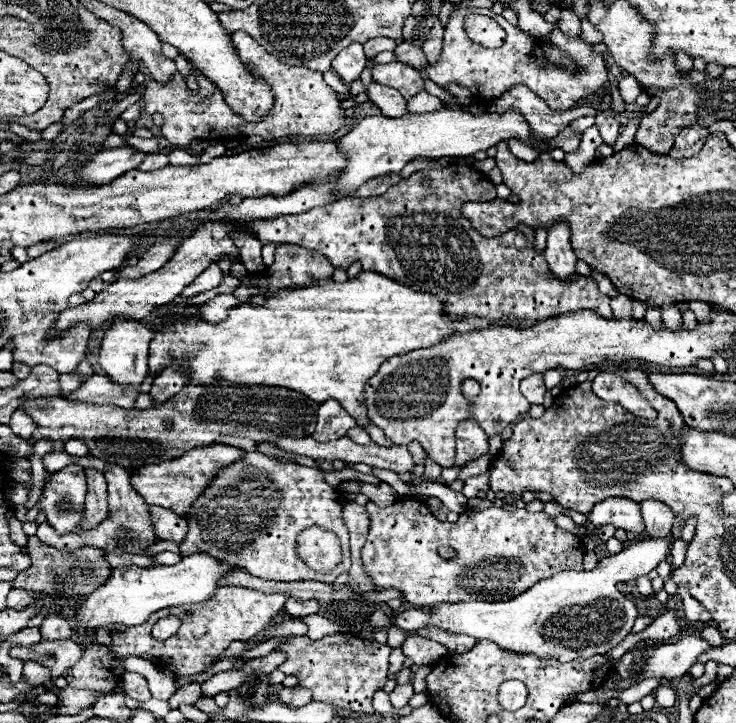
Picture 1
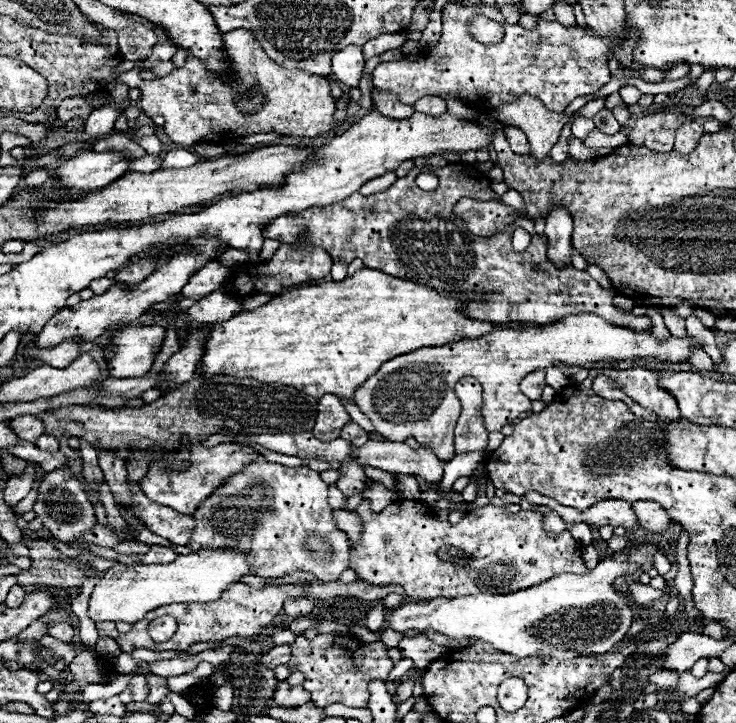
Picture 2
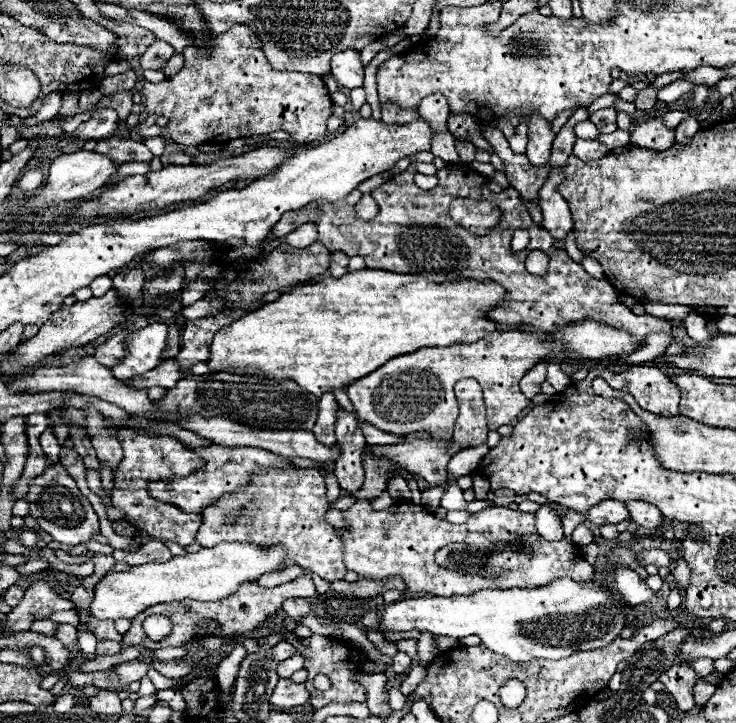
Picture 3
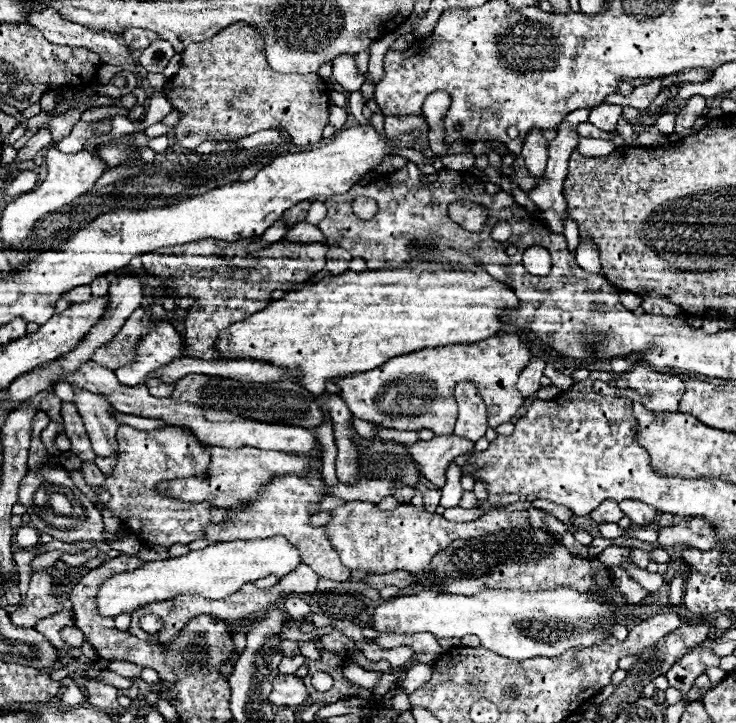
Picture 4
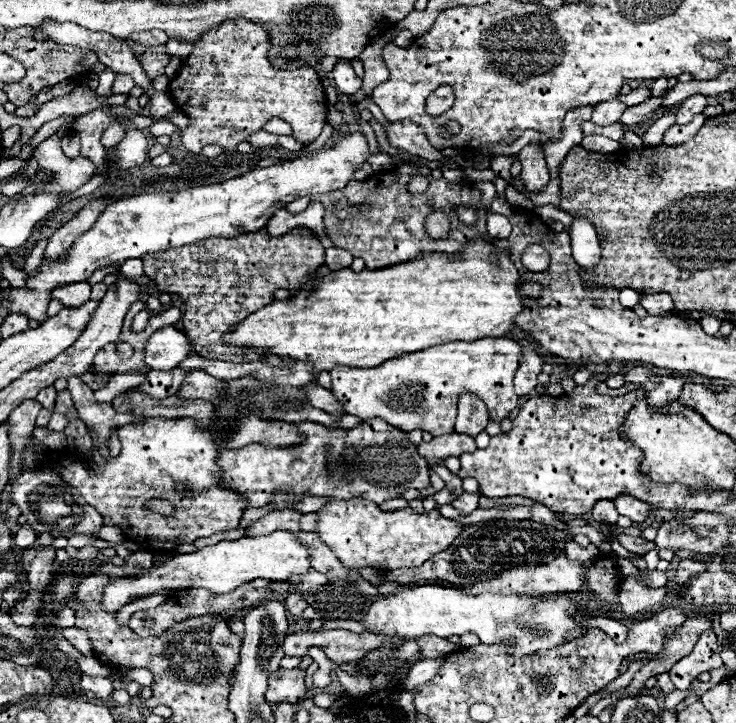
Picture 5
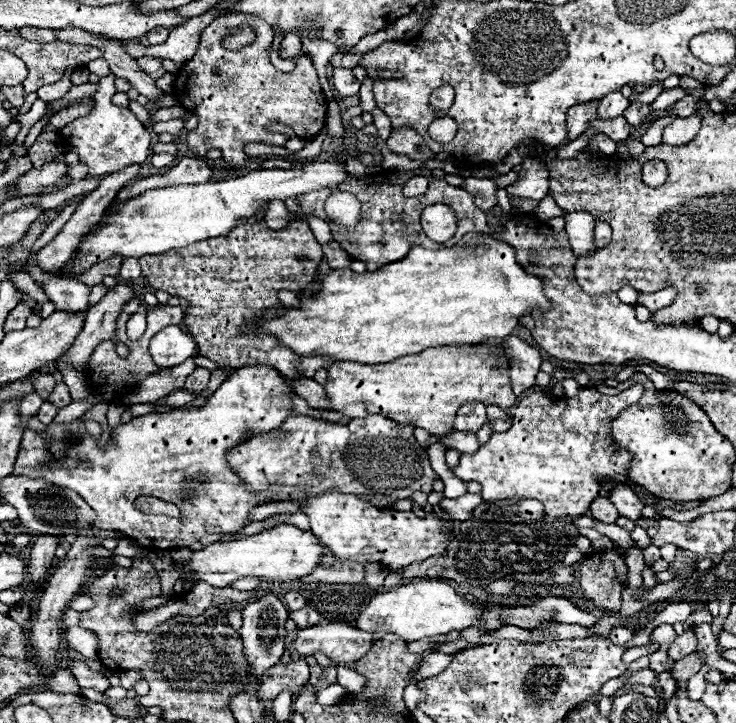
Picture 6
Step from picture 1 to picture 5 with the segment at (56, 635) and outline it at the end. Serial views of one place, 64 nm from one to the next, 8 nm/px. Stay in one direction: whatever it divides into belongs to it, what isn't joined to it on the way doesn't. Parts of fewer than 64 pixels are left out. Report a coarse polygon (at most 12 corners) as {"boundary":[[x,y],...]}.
{"boundary":[[64,628],[64,636],[84,656],[92,654],[92,642],[80,628]]}

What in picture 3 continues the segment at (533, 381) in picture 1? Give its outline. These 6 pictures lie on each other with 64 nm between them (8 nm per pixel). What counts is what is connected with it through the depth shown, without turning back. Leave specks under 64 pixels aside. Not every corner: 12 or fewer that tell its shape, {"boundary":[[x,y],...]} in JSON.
{"boundary":[[536,364],[522,380],[526,398],[540,394],[546,380],[546,364]]}

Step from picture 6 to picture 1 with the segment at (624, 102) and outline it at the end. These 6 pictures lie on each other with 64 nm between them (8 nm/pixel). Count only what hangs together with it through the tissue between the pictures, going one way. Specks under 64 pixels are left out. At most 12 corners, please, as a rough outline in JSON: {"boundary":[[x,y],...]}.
{"boundary":[[598,112],[596,126],[604,144],[614,146],[620,122],[612,112]]}

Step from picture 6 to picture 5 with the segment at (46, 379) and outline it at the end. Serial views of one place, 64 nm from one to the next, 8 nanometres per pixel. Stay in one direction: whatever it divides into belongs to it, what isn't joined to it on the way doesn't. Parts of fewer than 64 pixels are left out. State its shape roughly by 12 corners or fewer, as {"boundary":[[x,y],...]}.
{"boundary":[[53,386],[41,390],[36,400],[54,410],[57,392]]}

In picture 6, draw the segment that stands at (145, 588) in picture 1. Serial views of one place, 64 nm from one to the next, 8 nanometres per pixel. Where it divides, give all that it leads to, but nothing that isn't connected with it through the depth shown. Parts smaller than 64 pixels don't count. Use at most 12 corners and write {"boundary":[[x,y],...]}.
{"boundary":[[282,524],[188,556],[182,578],[228,588],[318,566],[312,532]]}

